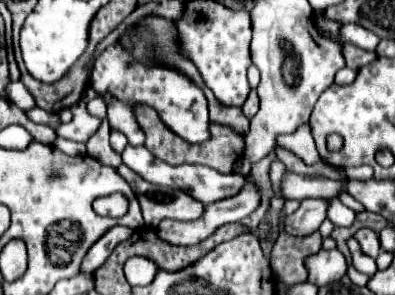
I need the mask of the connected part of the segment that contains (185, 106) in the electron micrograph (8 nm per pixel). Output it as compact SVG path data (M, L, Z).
M112 45L105 49L95 62L94 75L92 75L92 87L100 93L110 91L114 97L126 103L146 103L154 107L160 115L160 119L182 139L188 143L202 143L210 137L208 131L208 107L204 93L188 81L184 75L172 69L146 69L140 65L128 51L124 51L120 45Z

